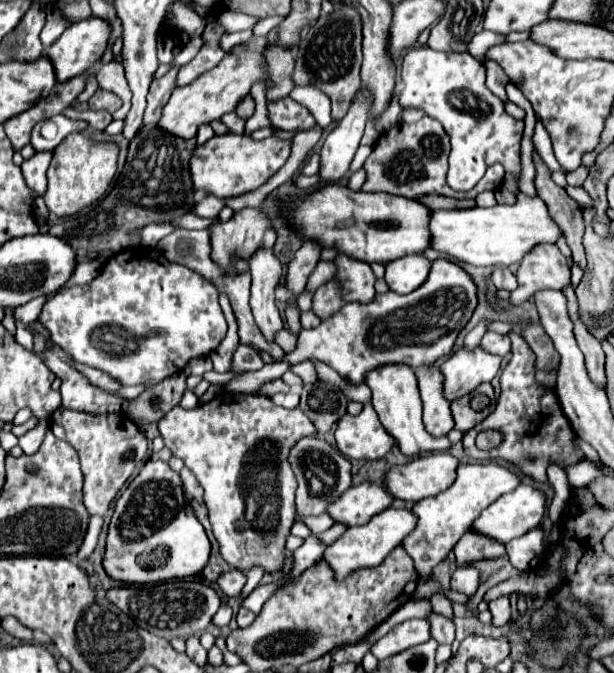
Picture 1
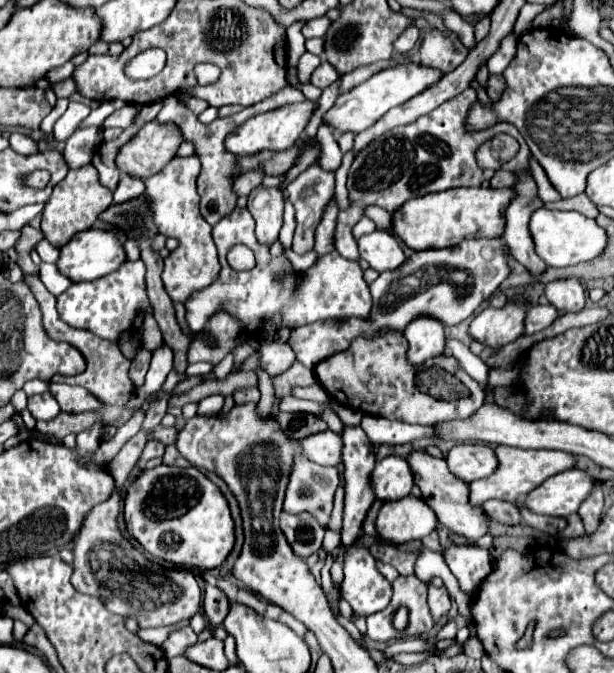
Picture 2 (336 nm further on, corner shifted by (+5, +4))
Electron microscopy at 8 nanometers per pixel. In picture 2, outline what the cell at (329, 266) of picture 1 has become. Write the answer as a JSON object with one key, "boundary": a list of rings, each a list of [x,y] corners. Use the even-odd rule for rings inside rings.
{"boundary":[[[466,89],[458,97],[436,107],[432,113],[418,117],[414,123],[384,133],[384,137],[372,141],[354,157],[346,185],[350,205],[348,209],[340,211],[338,229],[336,229],[336,251],[342,257],[354,261],[358,261],[360,257],[356,249],[356,239],[352,237],[352,227],[356,225],[356,221],[362,219],[364,207],[378,205],[388,213],[396,213],[396,209],[400,209],[408,199],[422,197],[434,191],[454,189],[454,187],[480,187],[482,181],[492,179],[494,171],[480,169],[474,155],[482,143],[490,141],[498,133],[508,133],[520,143],[520,151],[512,161],[506,163],[506,171],[530,175],[530,165],[528,165],[530,149],[514,125],[498,123],[486,131],[478,131],[478,133],[466,131],[466,117],[474,101],[476,101],[476,91]]]}

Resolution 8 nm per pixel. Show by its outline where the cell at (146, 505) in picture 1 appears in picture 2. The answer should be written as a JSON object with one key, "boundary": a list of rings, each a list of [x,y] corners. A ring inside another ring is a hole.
{"boundary":[[[158,465],[154,469],[142,471],[136,481],[128,487],[126,499],[124,499],[124,519],[128,525],[128,531],[134,539],[140,541],[140,545],[146,549],[146,553],[154,561],[170,561],[170,563],[186,563],[194,567],[214,569],[222,565],[222,561],[228,557],[228,553],[234,547],[234,519],[228,507],[226,497],[218,489],[216,483],[212,483],[198,467],[168,467]]]}

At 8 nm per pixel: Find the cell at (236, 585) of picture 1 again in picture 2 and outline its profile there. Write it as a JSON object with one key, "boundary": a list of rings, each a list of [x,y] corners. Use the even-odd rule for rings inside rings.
{"boundary":[[[206,585],[202,607],[204,607],[204,615],[208,617],[210,627],[216,627],[224,621],[224,617],[228,613],[228,605],[230,605],[230,601],[226,599],[226,595],[218,587]]]}

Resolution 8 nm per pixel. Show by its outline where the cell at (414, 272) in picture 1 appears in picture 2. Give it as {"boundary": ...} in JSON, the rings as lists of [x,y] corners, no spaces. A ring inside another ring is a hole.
{"boundary":[[[378,229],[370,235],[360,237],[358,249],[360,249],[360,257],[366,259],[370,263],[370,267],[380,273],[388,271],[388,269],[396,269],[406,259],[398,239],[386,231],[378,231]]]}

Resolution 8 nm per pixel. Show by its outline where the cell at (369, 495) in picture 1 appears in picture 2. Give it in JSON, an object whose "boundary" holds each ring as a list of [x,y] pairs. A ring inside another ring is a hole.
{"boundary":[[[388,455],[386,459],[378,461],[372,473],[372,489],[378,499],[394,501],[398,497],[406,497],[414,487],[412,469],[406,457]]]}

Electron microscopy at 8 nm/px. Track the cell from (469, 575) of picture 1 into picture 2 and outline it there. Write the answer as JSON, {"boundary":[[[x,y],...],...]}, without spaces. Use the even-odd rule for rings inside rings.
{"boundary":[[[428,587],[428,605],[434,621],[440,621],[450,611],[450,595],[446,587]]]}

